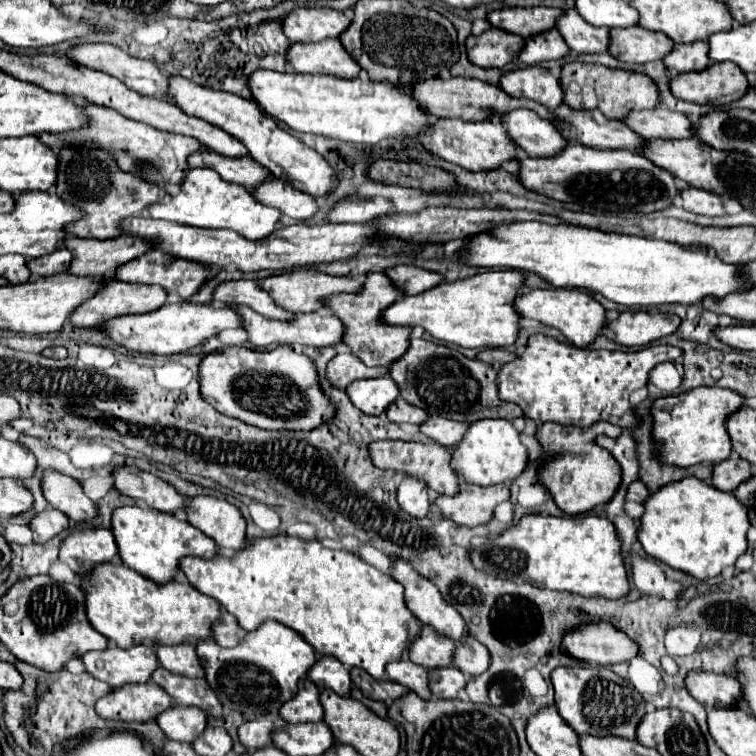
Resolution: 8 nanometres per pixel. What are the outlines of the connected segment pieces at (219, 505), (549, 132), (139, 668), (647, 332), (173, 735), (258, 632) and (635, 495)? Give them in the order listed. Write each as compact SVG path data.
M193 496L183 508L187 522L215 540L219 548L239 550L245 544L245 518L227 500Z
M517 108L507 114L491 112L491 118L497 118L507 128L507 134L511 136L515 146L527 156L555 156L567 144L557 128L549 120L539 118L539 114L533 110Z
M139 644L135 648L109 646L105 650L91 650L85 652L81 660L91 676L107 682L111 688L147 682L153 670L159 666L155 648L151 644Z
M623 312L607 328L615 332L615 342L621 346L645 346L663 336L677 332L681 318L663 312Z
M177 704L175 708L167 708L167 712L163 712L163 716L159 716L159 720L155 722L169 740L189 744L195 740L195 736L203 732L203 728L207 728L207 716L201 708Z
M267 620L259 628L247 632L235 648L223 648L215 640L199 640L199 644L195 646L195 652L199 656L199 662L203 664L205 680L209 682L213 692L217 694L223 708L225 710L237 710L237 712L245 714L247 718L253 718L257 714L267 714L267 712L277 714L279 706L297 694L299 678L305 676L305 672L315 662L313 648L295 630L285 628L283 624L279 624L275 620Z
M637 480L637 482L633 482L633 484L629 486L629 490L627 490L627 500L633 500L633 502L645 502L647 494L651 494L651 492L647 490L647 486L645 486L641 480Z

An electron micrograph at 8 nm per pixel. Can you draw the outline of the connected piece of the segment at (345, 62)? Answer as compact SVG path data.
M321 40L319 44L291 44L287 64L295 72L321 72L341 78L355 78L359 64L347 54L339 40Z

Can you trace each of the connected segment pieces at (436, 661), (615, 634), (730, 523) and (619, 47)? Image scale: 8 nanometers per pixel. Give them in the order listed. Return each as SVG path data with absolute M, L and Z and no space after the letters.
M421 624L421 634L411 648L407 648L409 660L423 666L425 670L449 666L453 662L455 642L447 640L445 636L439 636L431 626Z
M589 622L573 628L563 636L563 650L581 662L599 666L625 662L639 654L637 644L609 622Z
M685 478L675 484L667 484L645 502L645 514L639 518L639 542L645 552L663 564L695 576L697 580L715 578L727 566L735 566L737 558L747 550L747 530L749 530L749 512L733 494L721 492L699 478Z
M641 26L611 30L609 54L629 64L631 62L645 64L651 60L661 60L667 52L671 52L671 48L673 48L673 42L667 36L645 30Z

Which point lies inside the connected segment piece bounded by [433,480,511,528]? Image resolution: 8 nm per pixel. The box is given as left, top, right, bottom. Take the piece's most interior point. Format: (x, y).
(473, 506)

